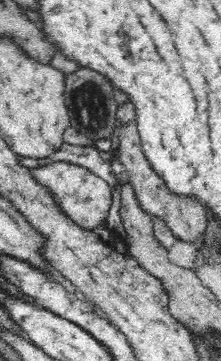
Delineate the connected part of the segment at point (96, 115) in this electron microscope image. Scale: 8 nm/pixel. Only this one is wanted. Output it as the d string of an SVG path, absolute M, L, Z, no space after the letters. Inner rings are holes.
M81 67L65 77L64 99L70 116L70 126L87 135L93 143L99 138L109 138L116 125L118 109L109 79L89 67Z

